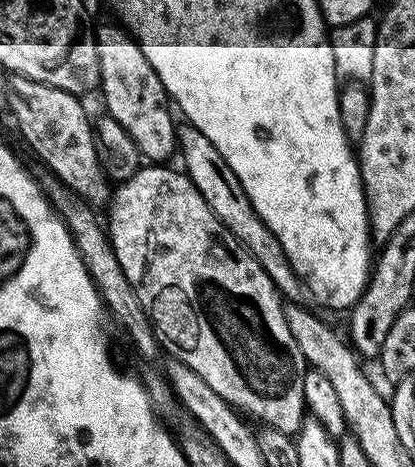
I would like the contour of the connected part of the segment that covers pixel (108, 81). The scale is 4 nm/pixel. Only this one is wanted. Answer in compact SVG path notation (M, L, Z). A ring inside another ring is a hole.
M96 24L93 29L99 64L98 88L103 89L106 116L117 119L117 123L125 127L144 162L170 162L170 157L174 158L177 153L177 121L171 118L173 109L165 87L161 79L157 79L157 71L149 67L149 59L145 59L138 41L122 24L114 24Z

